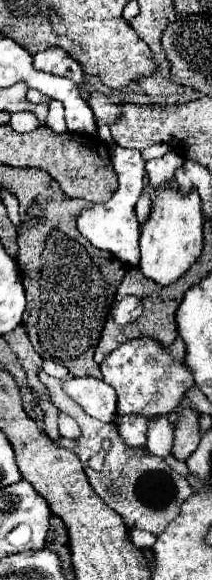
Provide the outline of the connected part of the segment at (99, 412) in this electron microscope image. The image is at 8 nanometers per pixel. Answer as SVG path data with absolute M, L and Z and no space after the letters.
M68 377L62 389L94 419L114 423L116 419L116 391L102 379Z

